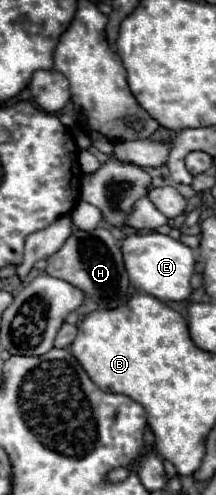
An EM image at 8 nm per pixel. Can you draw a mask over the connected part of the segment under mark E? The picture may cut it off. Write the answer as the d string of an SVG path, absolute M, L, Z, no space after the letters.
M148 232L148 234L132 234L120 242L120 250L124 256L124 266L130 278L130 284L146 294L156 296L158 300L186 300L192 294L190 276L194 272L196 260L194 252L184 246L180 240L174 240L166 234Z

